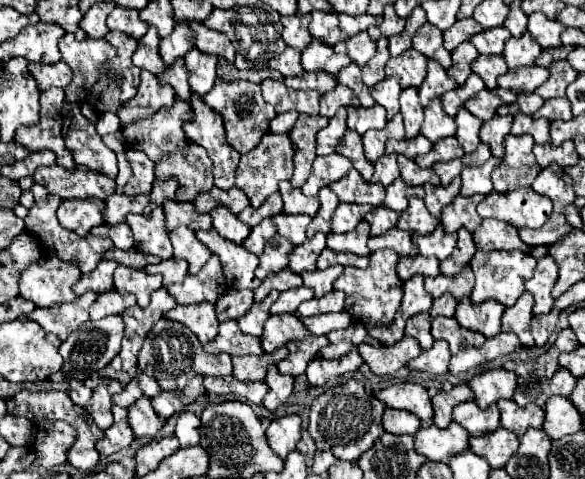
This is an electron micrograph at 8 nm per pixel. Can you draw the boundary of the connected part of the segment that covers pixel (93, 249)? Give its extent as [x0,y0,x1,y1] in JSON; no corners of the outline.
[24,183,114,273]

